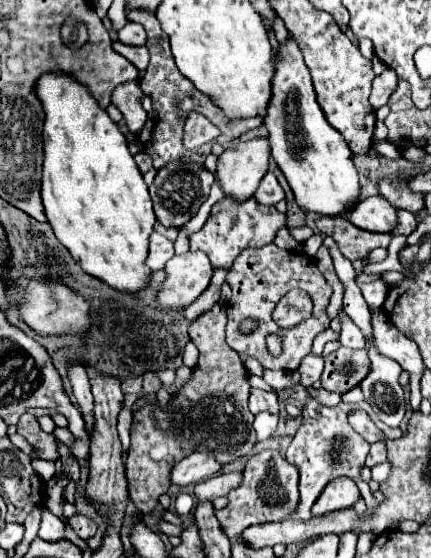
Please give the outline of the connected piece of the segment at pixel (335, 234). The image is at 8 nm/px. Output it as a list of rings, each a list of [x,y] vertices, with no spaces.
[[[328,216],[318,218],[316,228],[320,234],[332,236],[334,242],[338,244],[340,252],[352,262],[358,258],[364,258],[374,248],[386,248],[392,238],[392,234],[364,232],[364,230],[356,228],[352,222],[348,222],[346,218],[340,218],[340,220],[332,220]]]

